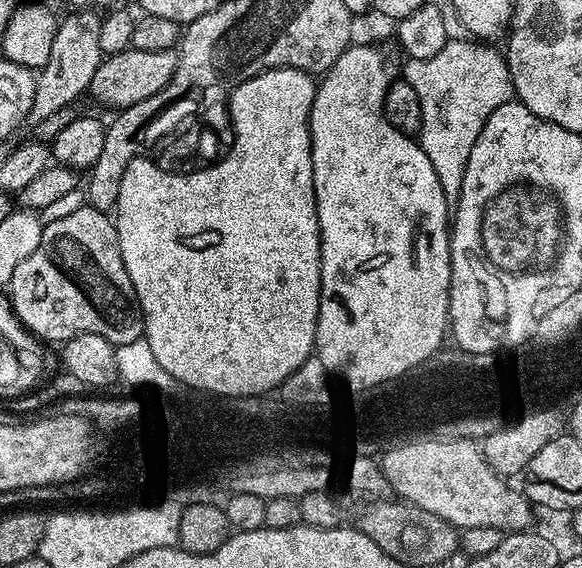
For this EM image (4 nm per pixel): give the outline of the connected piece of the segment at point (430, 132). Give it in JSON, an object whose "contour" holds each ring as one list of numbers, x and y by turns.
{"contour":[[449,40,449,42,432,58,407,59,405,61,403,79,414,87,415,94,422,107,422,130,418,137,424,156,429,158,432,172,439,180,441,195,444,195,450,208,455,207,461,196,462,178,465,177,466,162,470,152,490,118,490,114,510,99,513,99,514,90,510,78,507,59,500,55,492,46,472,40]]}

